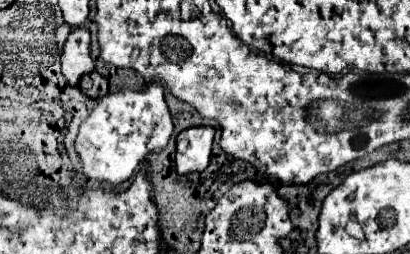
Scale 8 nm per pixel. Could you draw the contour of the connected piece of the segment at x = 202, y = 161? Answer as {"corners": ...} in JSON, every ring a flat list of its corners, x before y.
{"corners":[[210,126,188,128,178,134,176,144,176,172,190,174,202,172,210,162,214,130]]}

